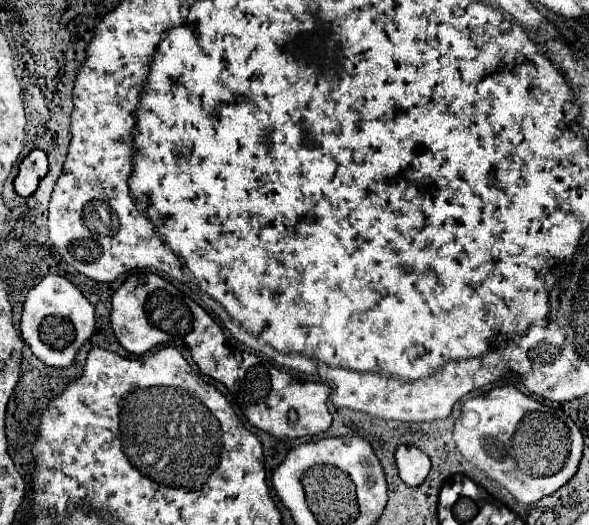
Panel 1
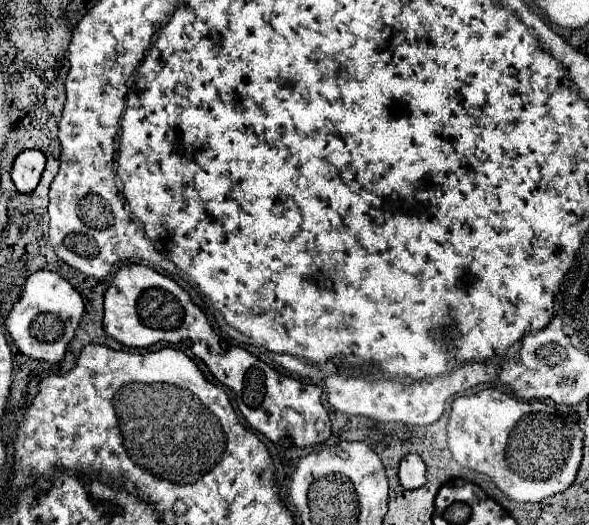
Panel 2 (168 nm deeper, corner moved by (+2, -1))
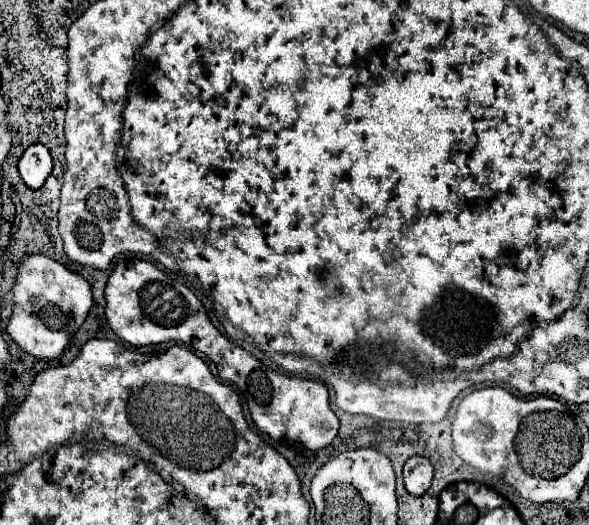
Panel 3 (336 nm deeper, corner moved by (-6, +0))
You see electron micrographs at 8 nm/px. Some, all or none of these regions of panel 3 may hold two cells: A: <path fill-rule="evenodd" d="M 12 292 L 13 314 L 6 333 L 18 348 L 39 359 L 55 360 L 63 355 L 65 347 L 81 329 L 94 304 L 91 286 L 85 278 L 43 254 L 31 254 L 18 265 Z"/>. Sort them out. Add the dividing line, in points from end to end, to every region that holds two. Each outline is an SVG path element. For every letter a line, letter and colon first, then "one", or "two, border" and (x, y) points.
A: one

